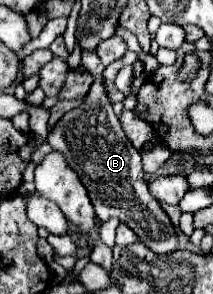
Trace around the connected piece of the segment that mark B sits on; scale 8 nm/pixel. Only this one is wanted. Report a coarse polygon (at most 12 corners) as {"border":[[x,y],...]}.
{"border":[[103,76],[47,140],[101,222],[153,252],[179,248]]}

